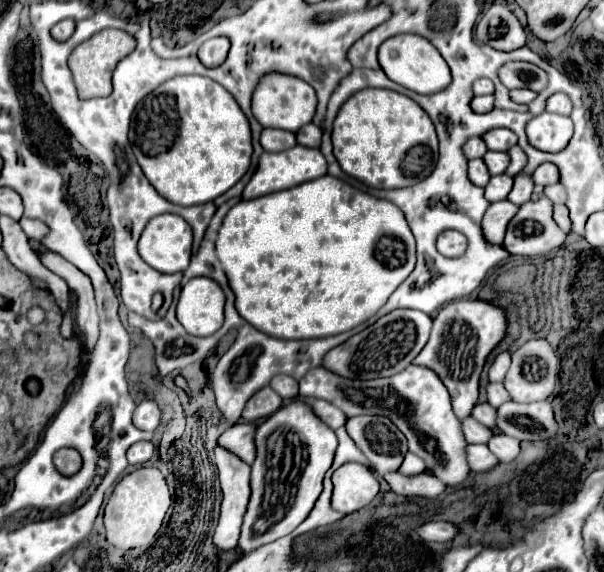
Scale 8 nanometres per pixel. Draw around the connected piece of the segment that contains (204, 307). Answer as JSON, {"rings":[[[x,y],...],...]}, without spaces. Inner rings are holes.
{"rings":[[[211,278],[189,280],[179,296],[177,320],[191,336],[211,336],[223,326],[225,294]]]}

